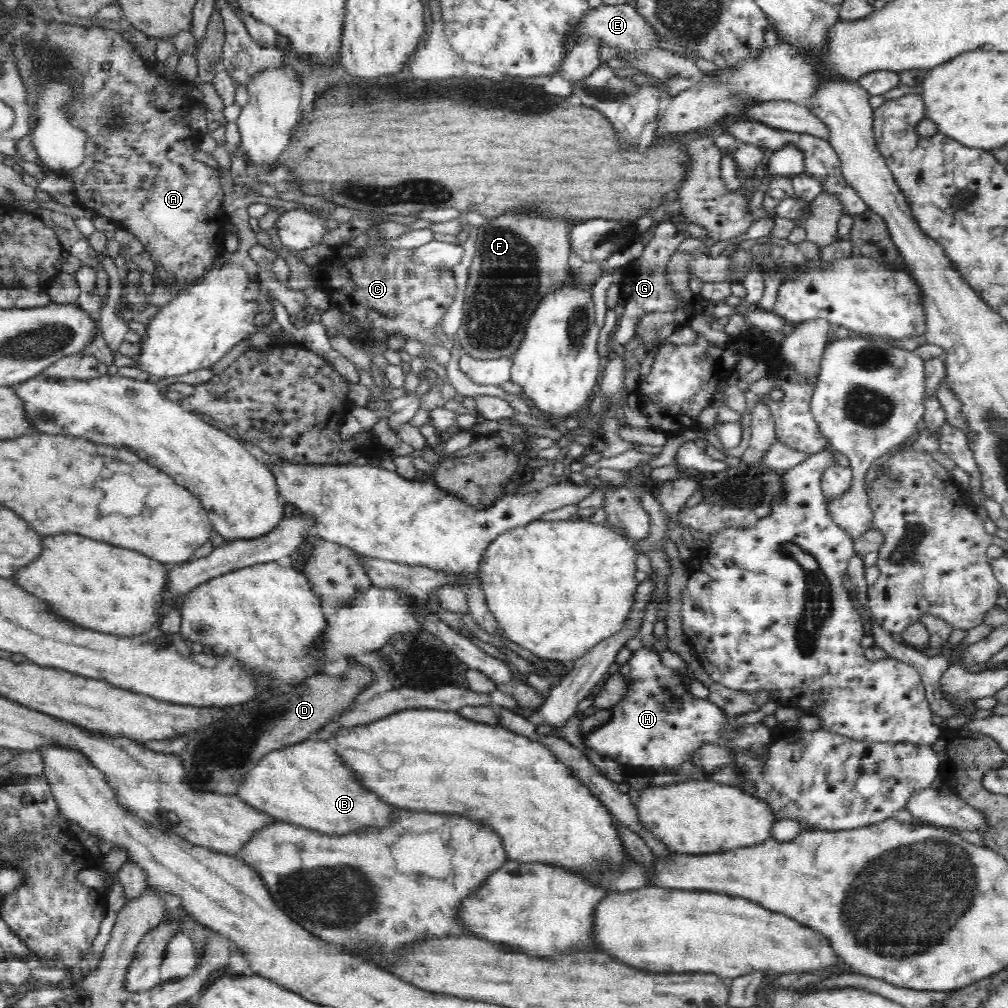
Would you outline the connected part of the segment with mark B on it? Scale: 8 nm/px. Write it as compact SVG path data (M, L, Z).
M307 739L268 753L250 772L246 772L246 778L238 786L236 794L246 804L278 821L297 824L322 833L354 832L354 828L366 828L366 824L374 824L374 828L386 828L386 824L390 824L392 806L380 800L374 792L362 787L355 778L354 771L346 767L334 752L331 742Z

